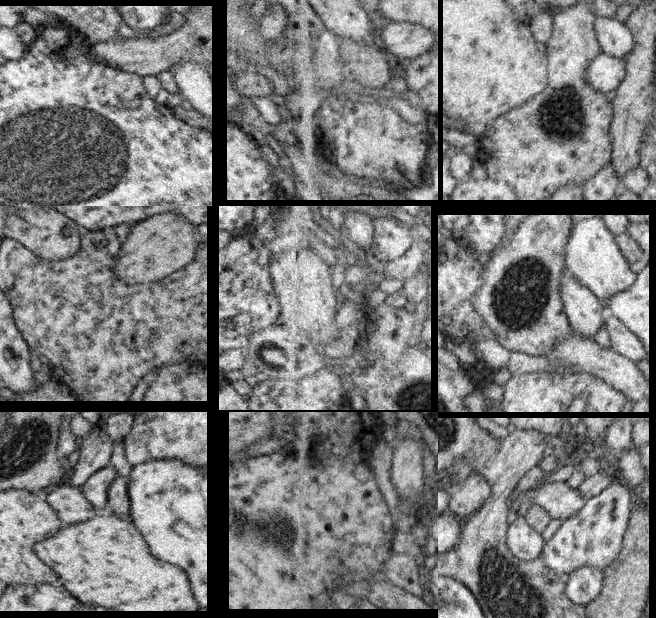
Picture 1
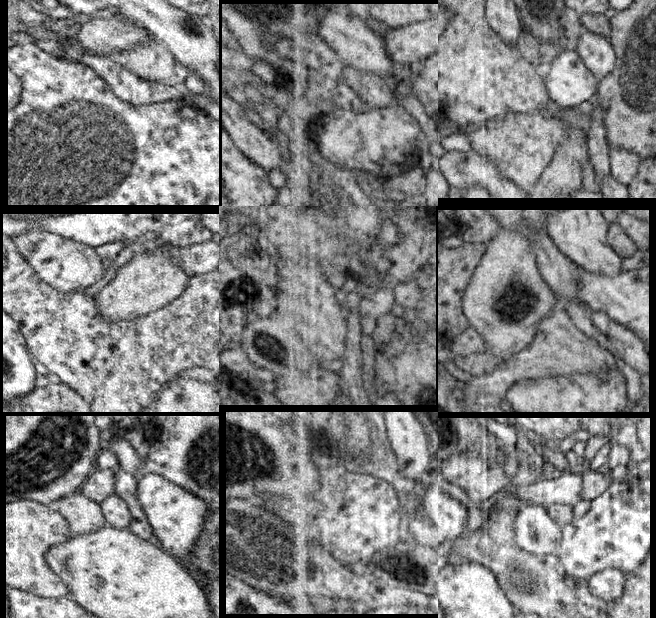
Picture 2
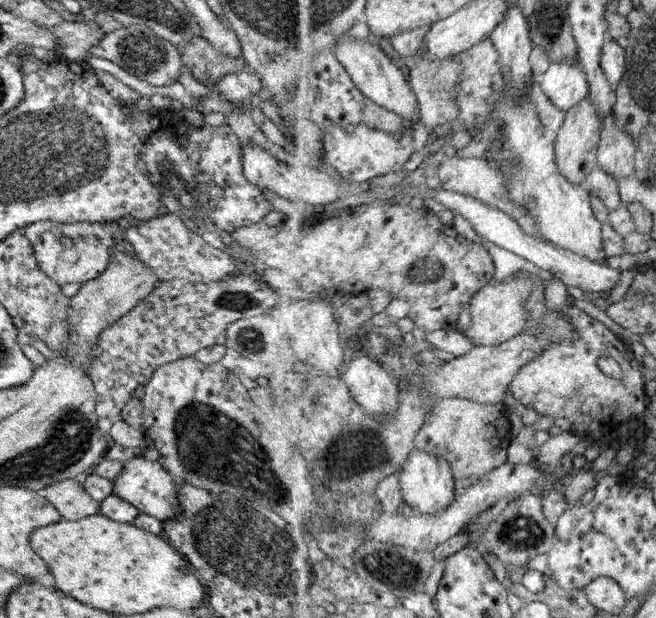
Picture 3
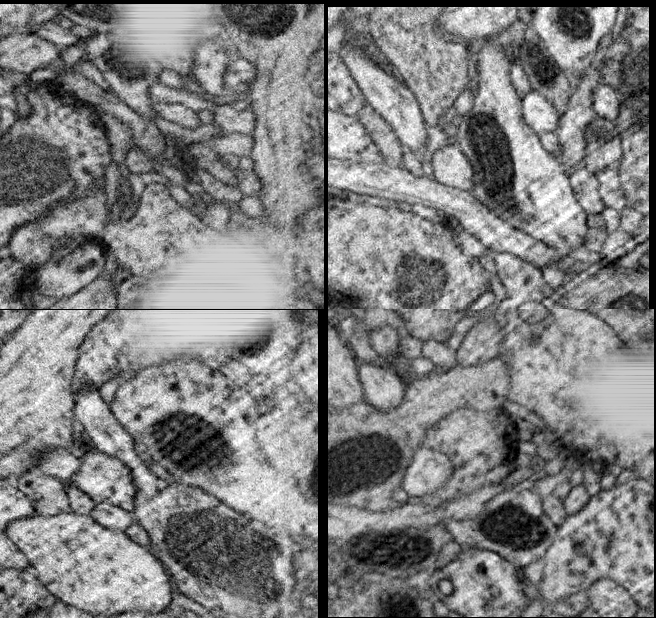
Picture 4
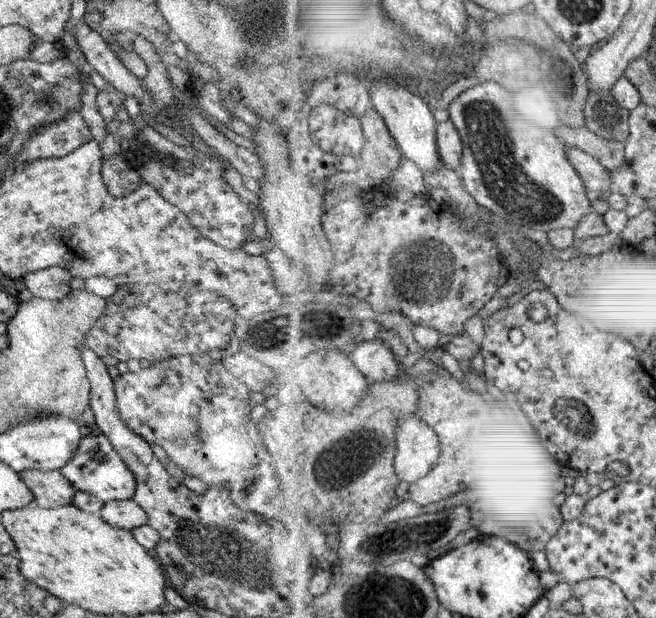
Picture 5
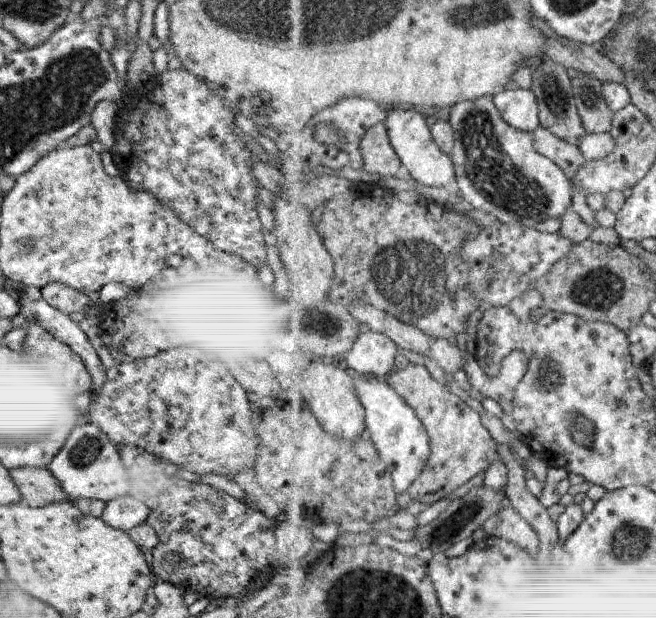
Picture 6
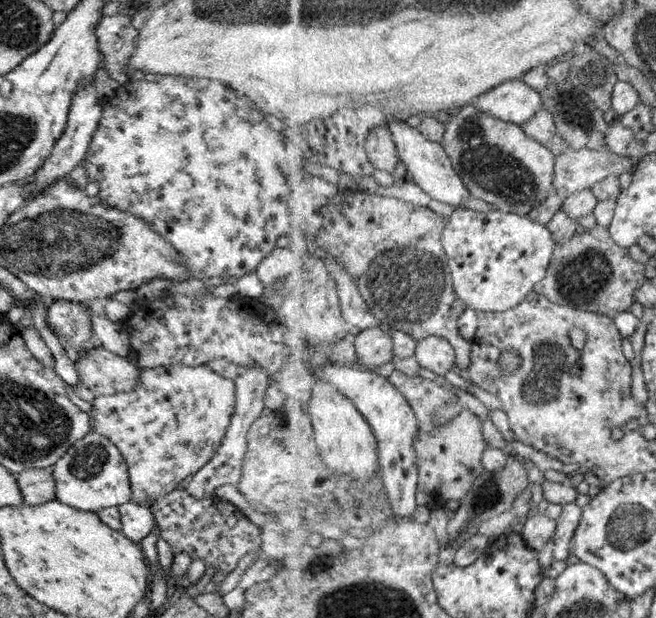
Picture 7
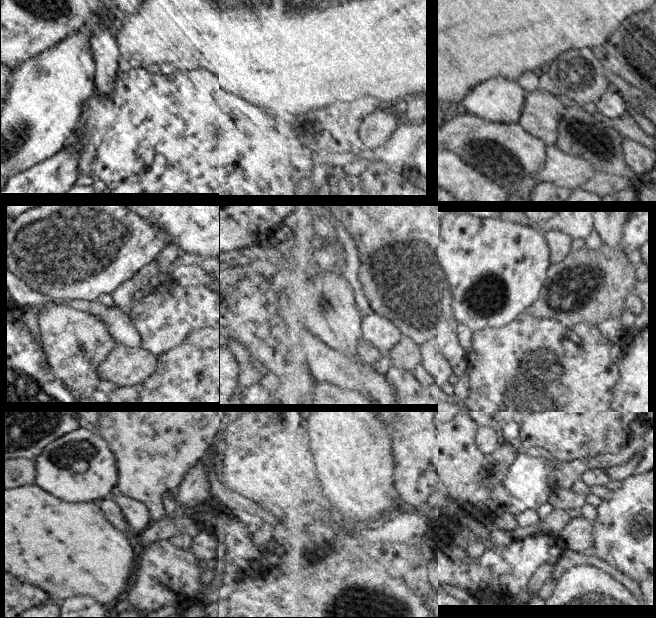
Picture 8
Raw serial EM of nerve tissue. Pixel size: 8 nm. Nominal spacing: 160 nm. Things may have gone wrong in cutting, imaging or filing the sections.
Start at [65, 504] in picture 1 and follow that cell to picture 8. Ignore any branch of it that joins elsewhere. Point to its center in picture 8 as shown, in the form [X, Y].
[18, 472]

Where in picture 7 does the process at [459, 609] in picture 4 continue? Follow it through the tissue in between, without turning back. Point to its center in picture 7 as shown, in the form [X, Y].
[498, 591]

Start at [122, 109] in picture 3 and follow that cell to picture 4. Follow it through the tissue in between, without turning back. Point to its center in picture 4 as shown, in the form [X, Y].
[56, 154]

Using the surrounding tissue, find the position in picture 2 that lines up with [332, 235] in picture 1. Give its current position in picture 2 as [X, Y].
[330, 229]

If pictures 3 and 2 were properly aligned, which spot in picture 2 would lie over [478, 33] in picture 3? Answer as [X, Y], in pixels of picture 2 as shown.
[468, 17]

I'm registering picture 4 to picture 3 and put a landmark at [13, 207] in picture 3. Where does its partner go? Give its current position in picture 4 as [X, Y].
[17, 218]

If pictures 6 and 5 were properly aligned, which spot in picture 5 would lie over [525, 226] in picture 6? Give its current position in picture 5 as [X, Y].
[536, 226]

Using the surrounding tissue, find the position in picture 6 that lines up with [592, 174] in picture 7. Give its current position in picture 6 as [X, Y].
[594, 181]

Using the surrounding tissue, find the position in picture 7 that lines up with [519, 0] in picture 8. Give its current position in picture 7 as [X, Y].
[532, 2]

